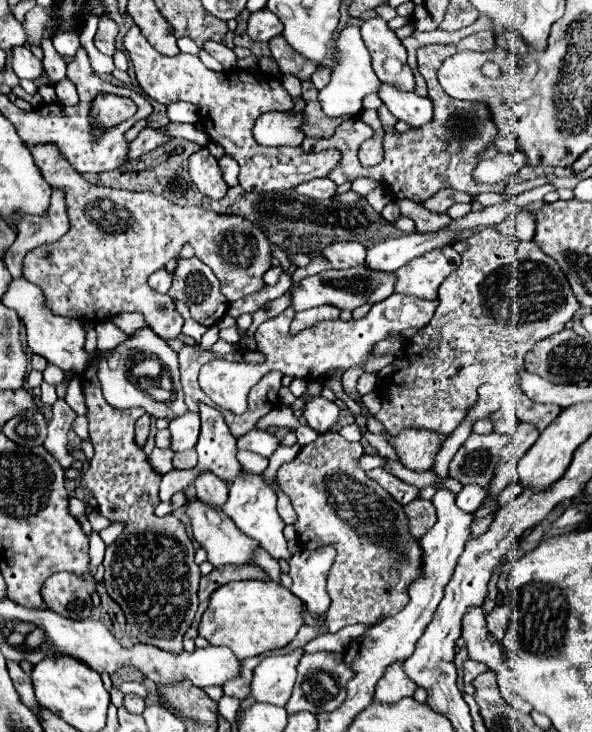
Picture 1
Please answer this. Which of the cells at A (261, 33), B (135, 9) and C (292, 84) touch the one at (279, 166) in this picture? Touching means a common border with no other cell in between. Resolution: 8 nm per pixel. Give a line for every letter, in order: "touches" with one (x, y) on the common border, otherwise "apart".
A: apart
B: touches (151, 44)
C: touches (285, 90)

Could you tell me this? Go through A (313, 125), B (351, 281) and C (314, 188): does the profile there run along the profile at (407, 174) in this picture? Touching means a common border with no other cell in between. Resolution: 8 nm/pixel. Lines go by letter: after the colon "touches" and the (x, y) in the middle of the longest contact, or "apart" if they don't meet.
A: touches (319, 136)
B: apart
C: touches (332, 180)

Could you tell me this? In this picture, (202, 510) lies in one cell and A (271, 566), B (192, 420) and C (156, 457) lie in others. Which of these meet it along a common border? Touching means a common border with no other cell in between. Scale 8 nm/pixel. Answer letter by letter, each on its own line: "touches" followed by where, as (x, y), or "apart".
A: touches (252, 554)
B: apart
C: apart

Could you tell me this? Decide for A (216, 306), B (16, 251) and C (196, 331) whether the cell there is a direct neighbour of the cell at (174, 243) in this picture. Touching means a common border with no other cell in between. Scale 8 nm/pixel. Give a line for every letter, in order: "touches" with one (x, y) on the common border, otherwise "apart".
A: touches (215, 275)
B: touches (55, 240)
C: touches (180, 314)

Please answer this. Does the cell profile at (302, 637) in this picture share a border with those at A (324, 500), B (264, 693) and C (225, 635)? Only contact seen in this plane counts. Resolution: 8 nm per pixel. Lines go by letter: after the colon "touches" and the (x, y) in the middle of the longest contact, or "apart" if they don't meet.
A: touches (326, 623)
B: touches (286, 654)
C: touches (290, 641)

